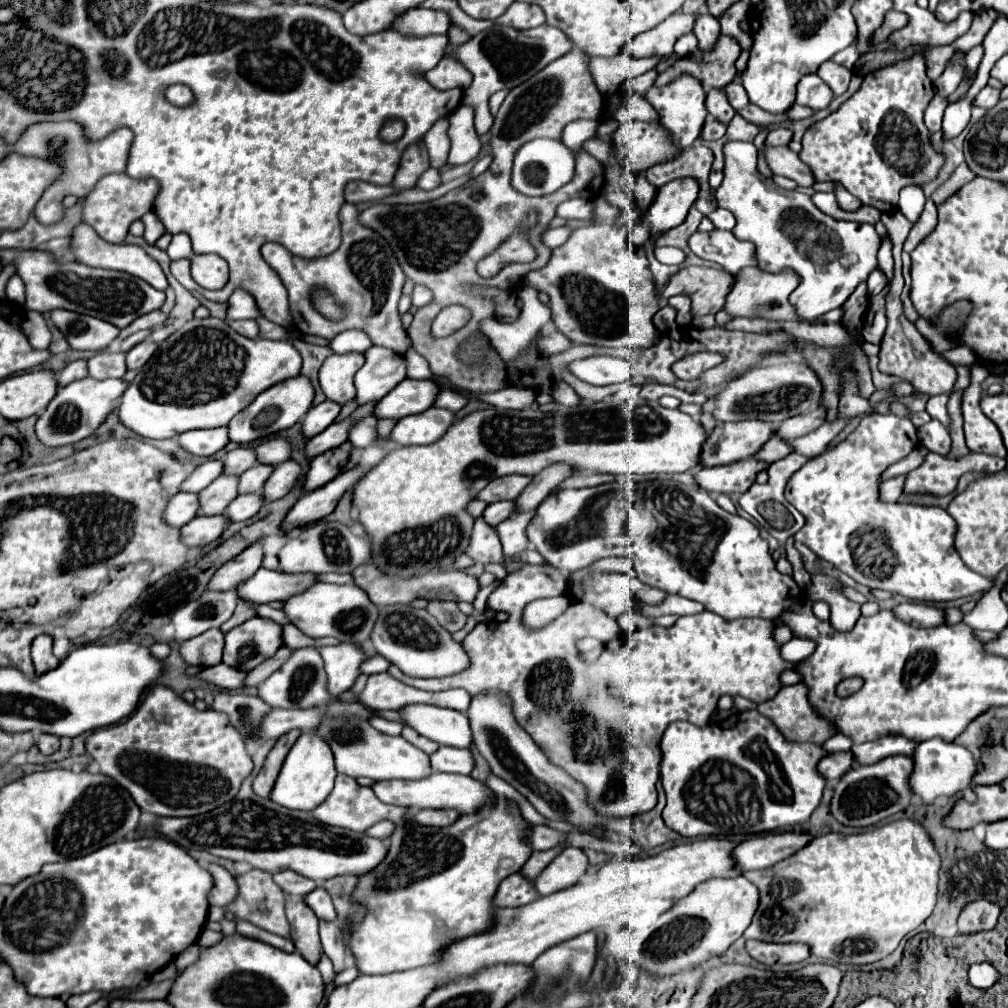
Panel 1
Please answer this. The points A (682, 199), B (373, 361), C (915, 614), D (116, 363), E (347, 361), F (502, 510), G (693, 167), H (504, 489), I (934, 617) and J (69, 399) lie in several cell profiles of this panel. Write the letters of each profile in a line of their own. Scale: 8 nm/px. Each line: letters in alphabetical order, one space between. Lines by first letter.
A
B
C I
D
E
F
G
H
J

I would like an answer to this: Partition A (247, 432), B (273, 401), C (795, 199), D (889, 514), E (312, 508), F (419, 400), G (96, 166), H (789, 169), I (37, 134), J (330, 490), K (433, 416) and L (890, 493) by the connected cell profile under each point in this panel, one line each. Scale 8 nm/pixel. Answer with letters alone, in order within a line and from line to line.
A B
C
D
E J
F
G I
H
K
L

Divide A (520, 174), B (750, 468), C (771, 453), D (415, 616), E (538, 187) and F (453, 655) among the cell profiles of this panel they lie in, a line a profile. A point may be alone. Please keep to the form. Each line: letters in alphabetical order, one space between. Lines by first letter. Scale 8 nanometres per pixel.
A E
B
C
D F

